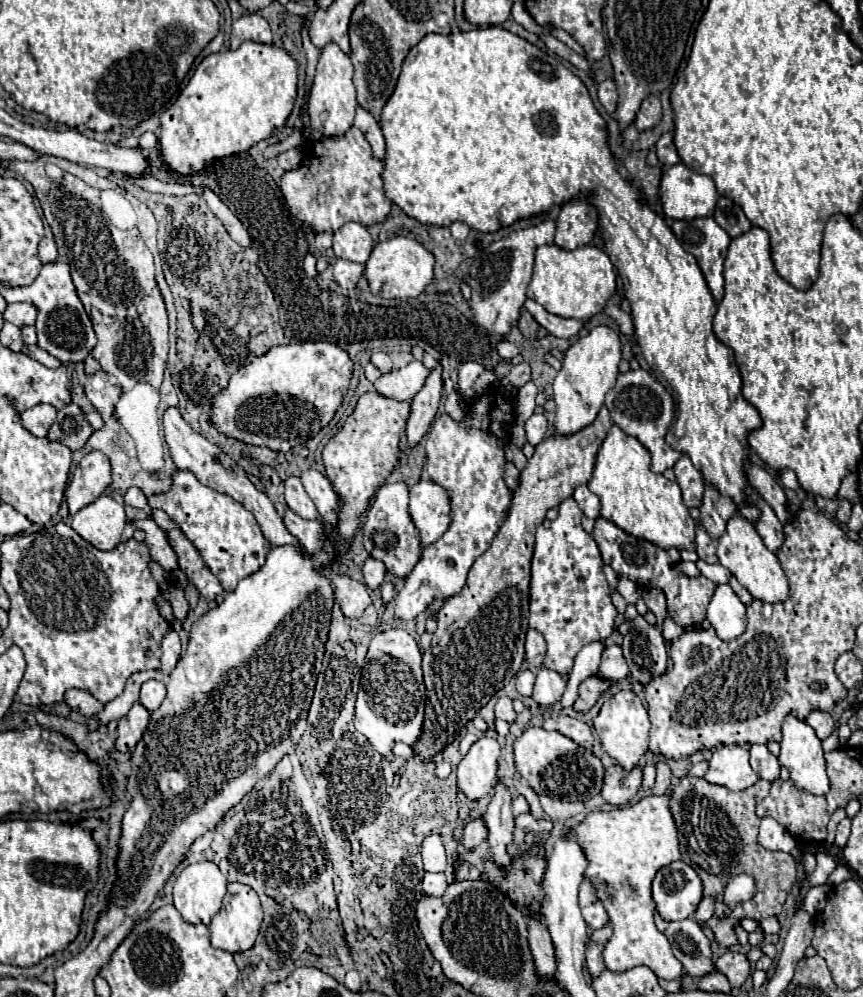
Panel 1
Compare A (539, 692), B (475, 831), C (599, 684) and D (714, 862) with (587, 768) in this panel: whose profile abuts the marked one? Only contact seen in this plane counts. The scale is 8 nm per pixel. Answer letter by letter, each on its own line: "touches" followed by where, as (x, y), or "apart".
A: apart
B: apart
C: apart
D: apart

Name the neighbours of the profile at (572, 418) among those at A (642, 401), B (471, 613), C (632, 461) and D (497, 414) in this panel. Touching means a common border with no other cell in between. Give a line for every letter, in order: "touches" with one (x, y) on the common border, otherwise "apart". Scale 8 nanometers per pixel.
A: touches (611, 388)
B: touches (582, 427)
C: apart
D: apart

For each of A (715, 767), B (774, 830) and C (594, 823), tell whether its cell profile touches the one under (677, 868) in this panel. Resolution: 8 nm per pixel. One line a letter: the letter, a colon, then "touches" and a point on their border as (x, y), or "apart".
A: apart
B: apart
C: touches (652, 881)

